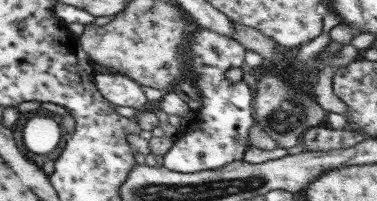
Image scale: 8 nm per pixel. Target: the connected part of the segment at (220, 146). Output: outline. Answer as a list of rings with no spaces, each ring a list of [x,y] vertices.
[[[197,26],[188,36],[181,53],[189,74],[192,74],[191,84],[202,102],[202,106],[197,109],[201,117],[195,129],[188,133],[180,132],[180,136],[172,141],[172,146],[164,153],[162,166],[172,172],[192,174],[243,160],[244,151],[250,145],[247,134],[253,121],[250,104],[254,98],[242,79],[232,83],[226,79],[224,72],[229,68],[238,68],[245,62],[245,48],[236,40]]]

